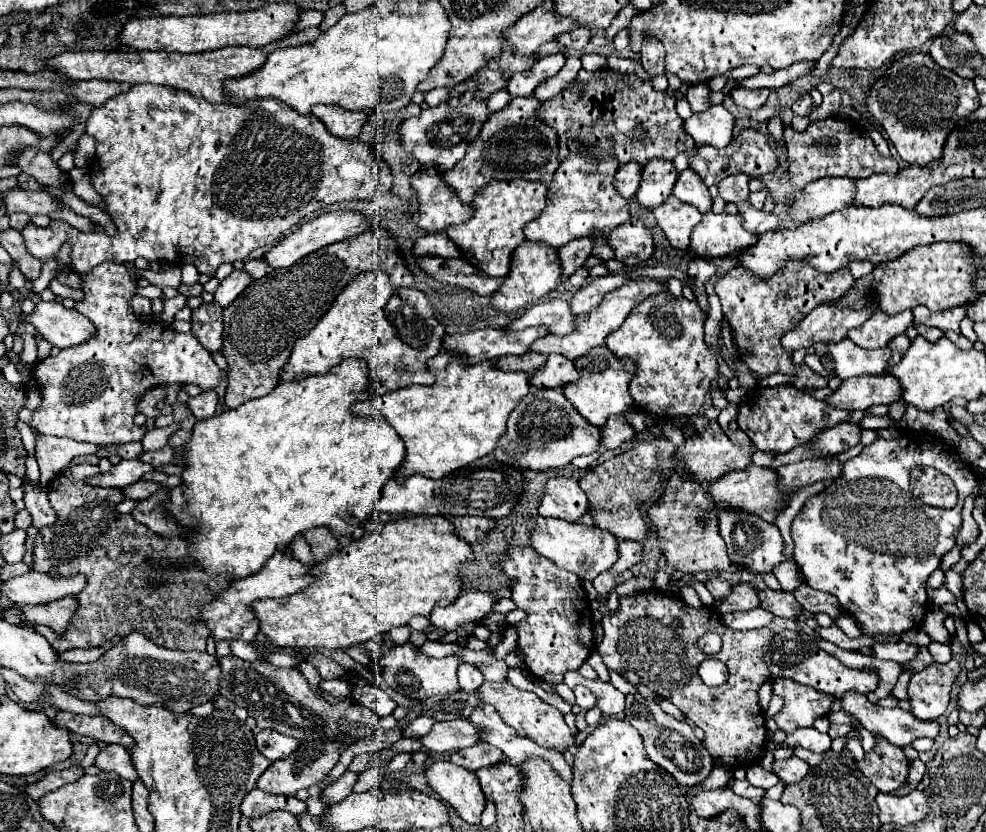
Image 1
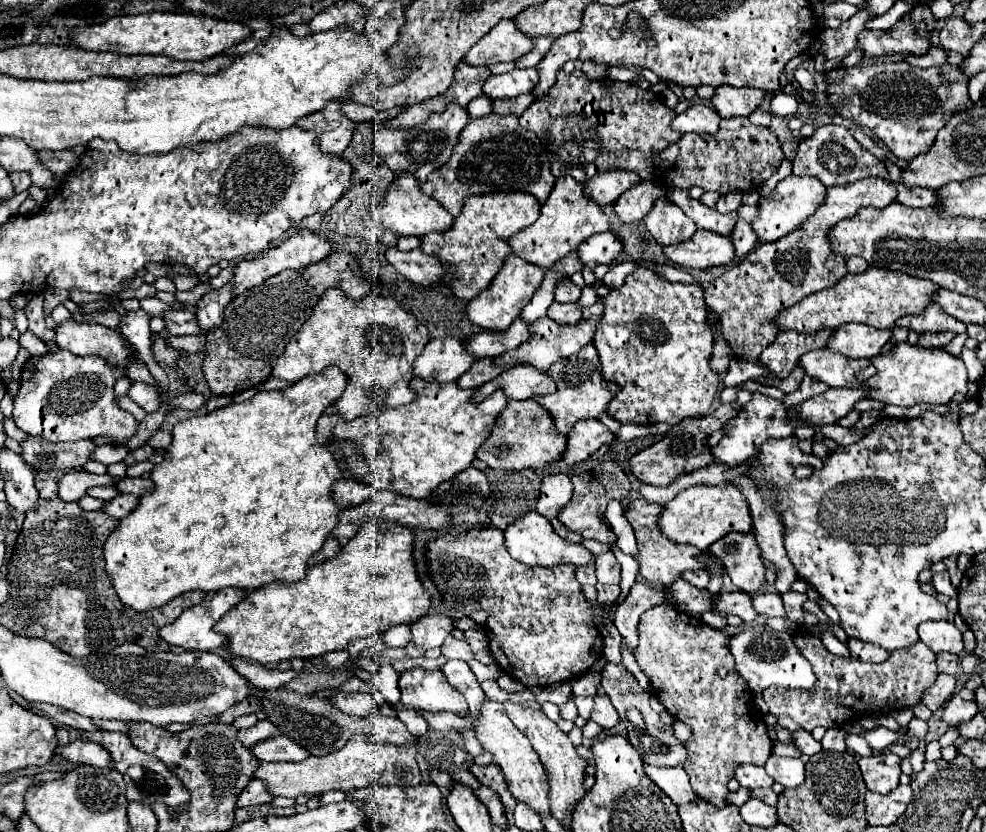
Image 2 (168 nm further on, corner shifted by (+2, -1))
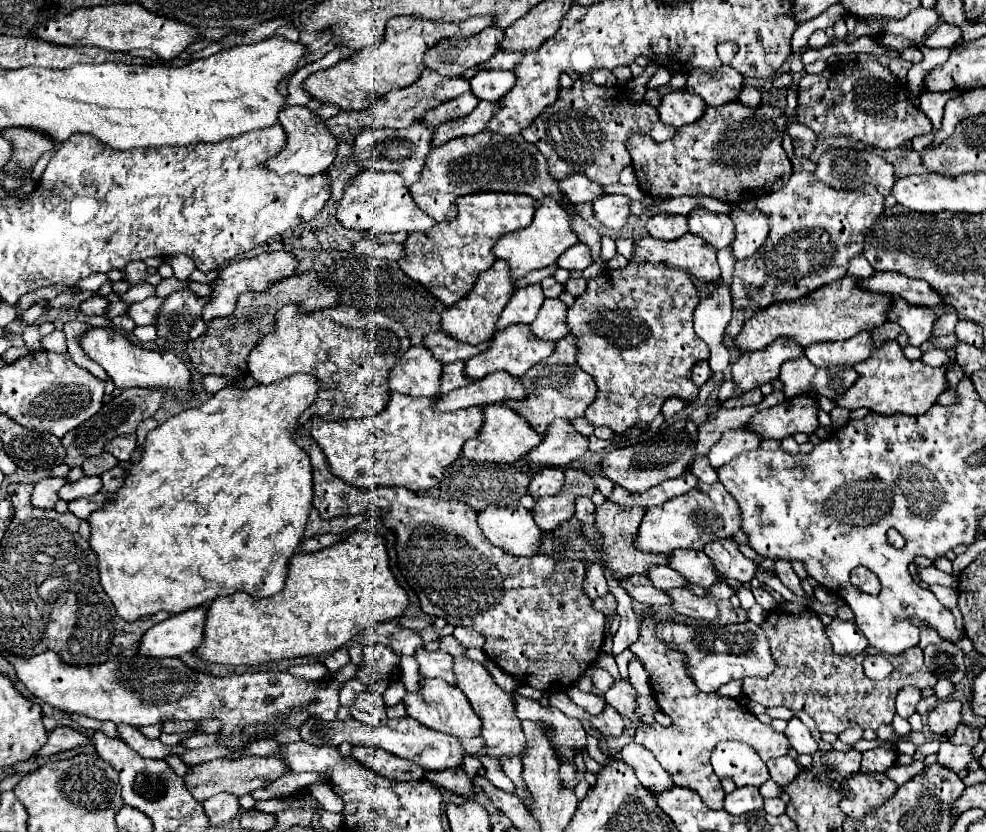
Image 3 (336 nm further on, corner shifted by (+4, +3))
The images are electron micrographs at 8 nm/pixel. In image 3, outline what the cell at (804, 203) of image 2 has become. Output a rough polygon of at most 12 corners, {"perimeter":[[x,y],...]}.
{"perimeter":[[732,208],[734,260],[752,256],[768,236],[768,218]]}

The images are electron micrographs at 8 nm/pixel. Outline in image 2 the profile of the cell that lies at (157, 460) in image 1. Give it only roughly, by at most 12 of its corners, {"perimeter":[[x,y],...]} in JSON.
{"perimeter":[[148,444],[132,450],[124,458],[128,466],[148,460],[156,450]]}

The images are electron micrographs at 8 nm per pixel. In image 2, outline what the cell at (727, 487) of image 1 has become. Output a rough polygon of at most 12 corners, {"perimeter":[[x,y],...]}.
{"perimeter":[[698,484],[664,506],[670,540],[706,550],[752,532],[734,484]]}

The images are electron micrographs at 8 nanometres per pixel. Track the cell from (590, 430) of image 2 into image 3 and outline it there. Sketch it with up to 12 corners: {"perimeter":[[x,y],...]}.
{"perimeter":[[554,420],[524,456],[530,464],[566,466],[588,450],[568,420]]}

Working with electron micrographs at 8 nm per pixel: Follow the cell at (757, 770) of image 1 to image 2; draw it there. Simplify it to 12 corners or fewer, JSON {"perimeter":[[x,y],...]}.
{"perimeter":[[744,764],[734,778],[744,788],[772,786],[762,766]]}

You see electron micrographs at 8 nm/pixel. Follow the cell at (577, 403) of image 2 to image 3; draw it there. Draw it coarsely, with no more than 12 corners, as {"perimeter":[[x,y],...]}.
{"perimeter":[[572,336],[524,376],[528,396],[506,402],[540,434],[584,416],[596,396]]}

